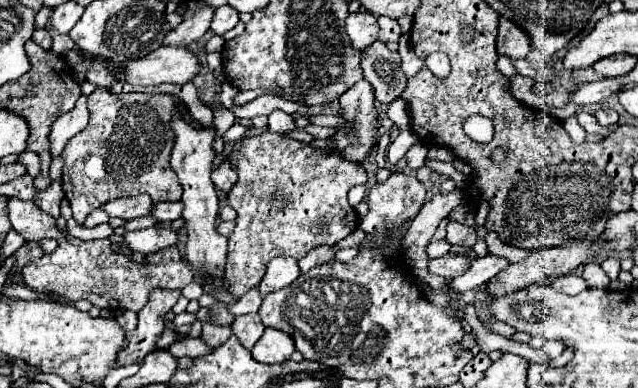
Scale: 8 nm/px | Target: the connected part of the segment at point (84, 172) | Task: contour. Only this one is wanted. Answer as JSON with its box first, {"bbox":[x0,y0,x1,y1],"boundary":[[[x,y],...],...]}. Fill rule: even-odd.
{"bbox":[61,88,185,226],"boundary":[[[95,88],[87,100],[87,106],[89,106],[87,128],[69,140],[61,154],[61,158],[65,160],[63,190],[65,190],[65,198],[73,208],[75,222],[81,226],[93,210],[123,196],[137,196],[145,192],[153,198],[155,204],[181,200],[181,192],[183,192],[181,184],[169,166],[169,154],[175,142],[171,116],[173,110],[185,110],[179,98],[175,96],[171,98],[167,94],[141,94],[141,92],[111,94],[107,88]]]}

